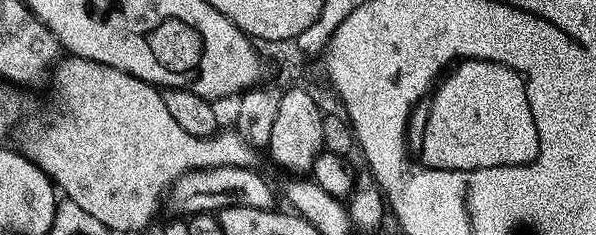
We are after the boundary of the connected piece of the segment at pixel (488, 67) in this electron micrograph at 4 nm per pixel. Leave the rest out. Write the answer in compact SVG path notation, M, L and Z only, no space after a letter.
M480 59L462 60L453 71L449 78L446 76L436 86L432 94L434 97L429 105L429 118L425 121L425 134L421 137L424 168L490 169L500 165L506 167L528 165L535 160L539 152L539 135L535 127L535 119L531 115L531 107L527 103L525 81L521 74L499 64L498 61Z

